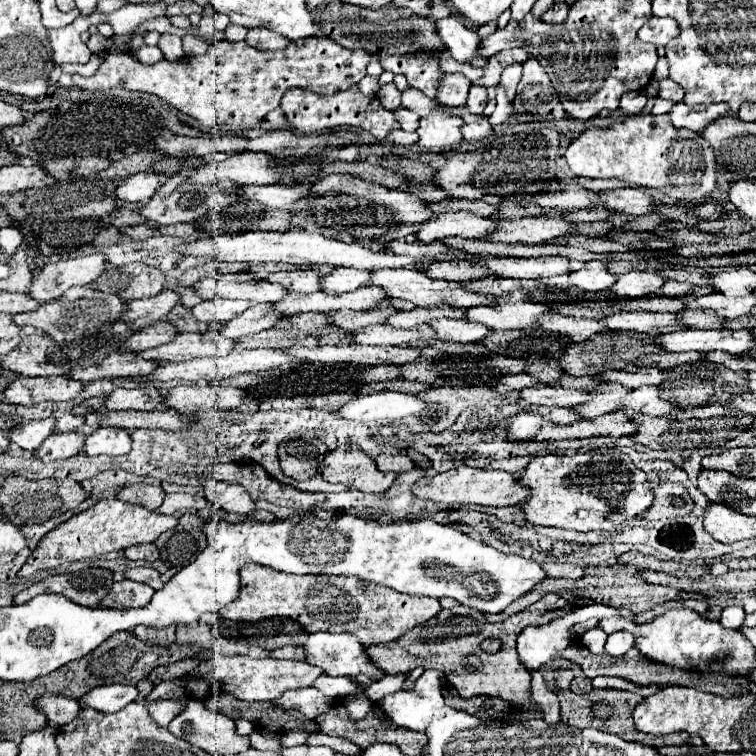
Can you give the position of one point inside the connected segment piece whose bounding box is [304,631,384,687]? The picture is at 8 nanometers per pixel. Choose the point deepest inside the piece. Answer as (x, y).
(333, 652)

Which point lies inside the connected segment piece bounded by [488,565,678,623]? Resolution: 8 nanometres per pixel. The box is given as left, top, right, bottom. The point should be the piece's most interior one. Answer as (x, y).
(619, 585)

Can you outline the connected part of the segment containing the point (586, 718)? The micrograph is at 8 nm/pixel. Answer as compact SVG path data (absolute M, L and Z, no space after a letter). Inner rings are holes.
M564 689L558 693L560 695L560 711L562 711L562 721L568 723L570 727L594 727L606 733L620 735L624 741L634 741L642 745L652 745L652 747L664 747L664 745L684 745L688 743L688 735L646 735L640 733L634 727L632 721L632 711L640 699L644 699L638 693L630 691L616 691L616 689L594 689L592 693L586 695L576 695L570 689Z

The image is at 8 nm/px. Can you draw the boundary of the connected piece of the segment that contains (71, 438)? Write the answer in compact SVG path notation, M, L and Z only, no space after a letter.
M54 433L36 451L36 457L42 459L42 461L70 459L84 449L84 441L86 441L84 433Z

